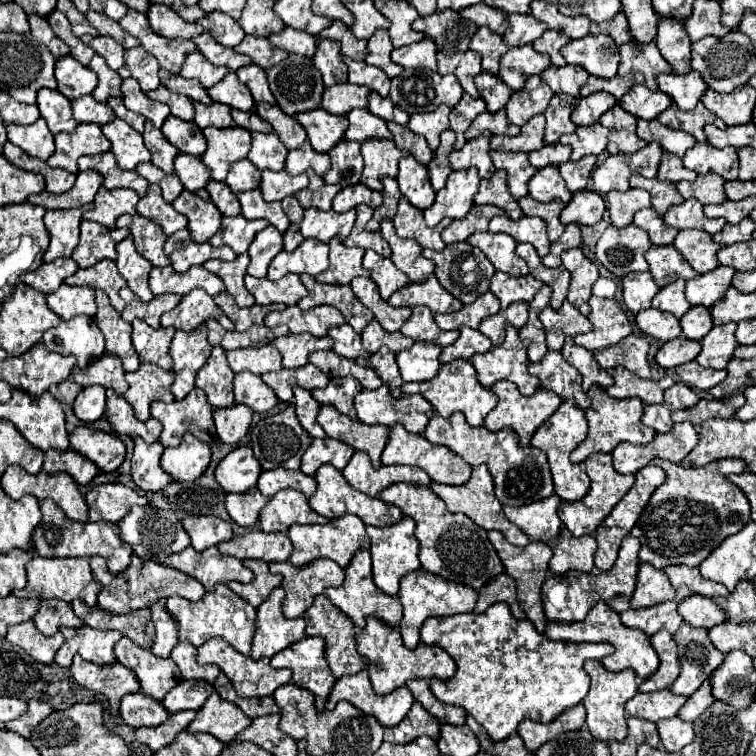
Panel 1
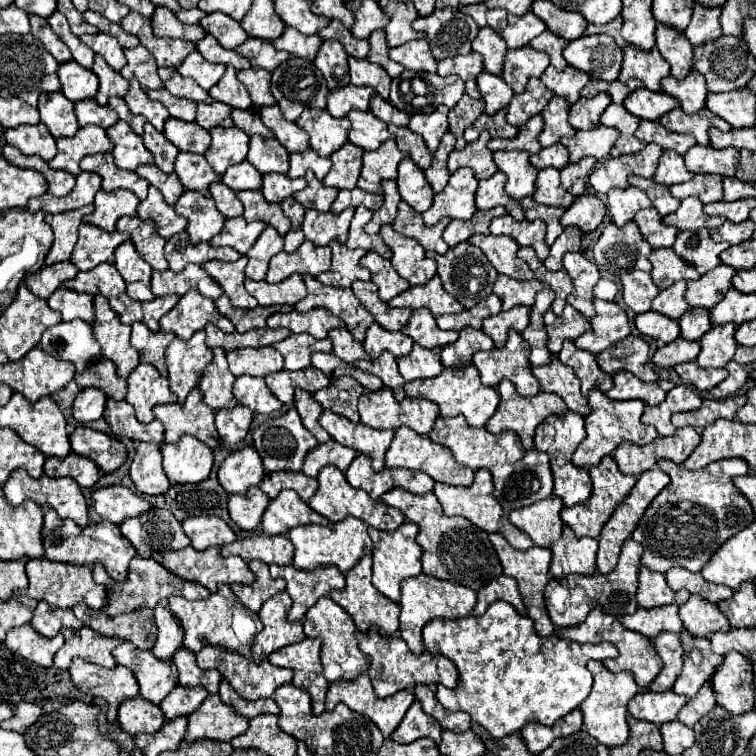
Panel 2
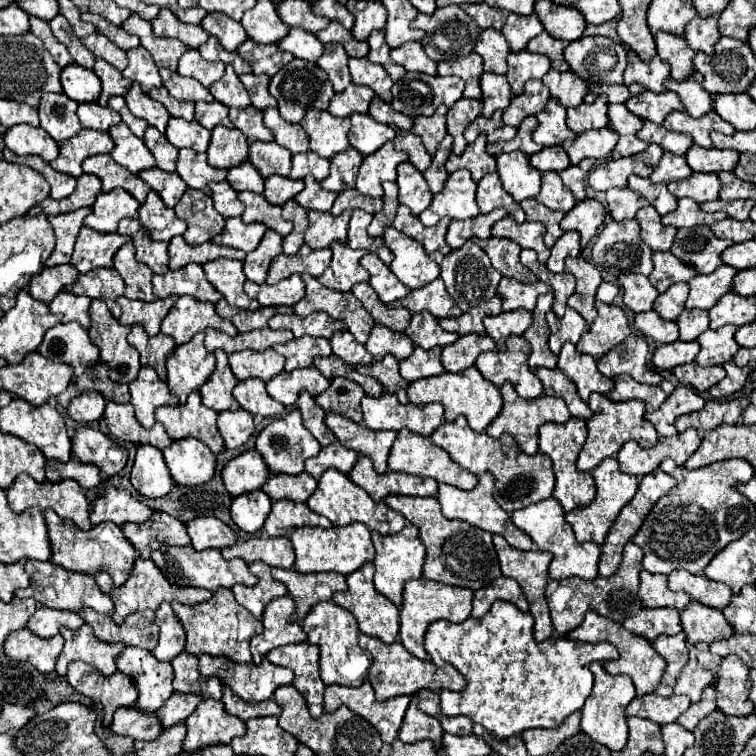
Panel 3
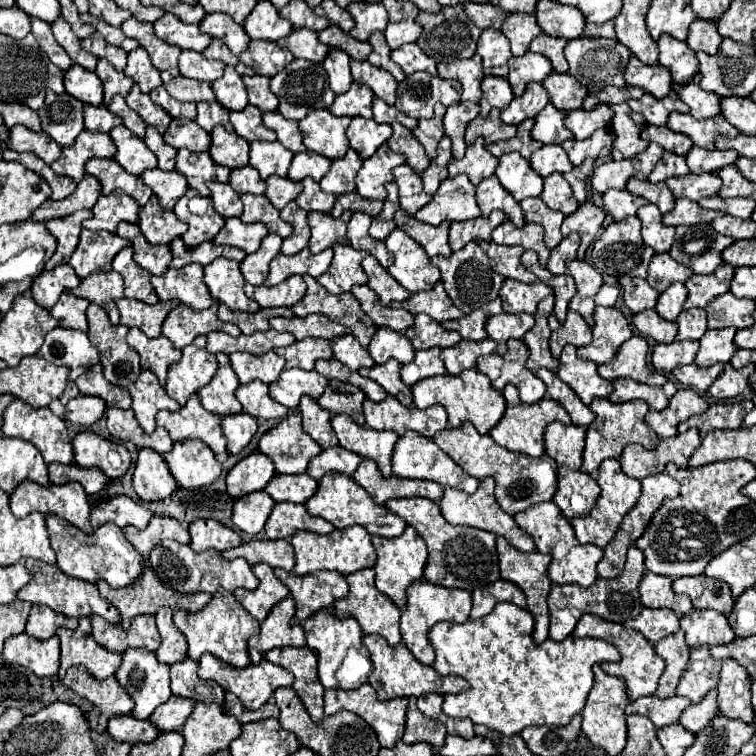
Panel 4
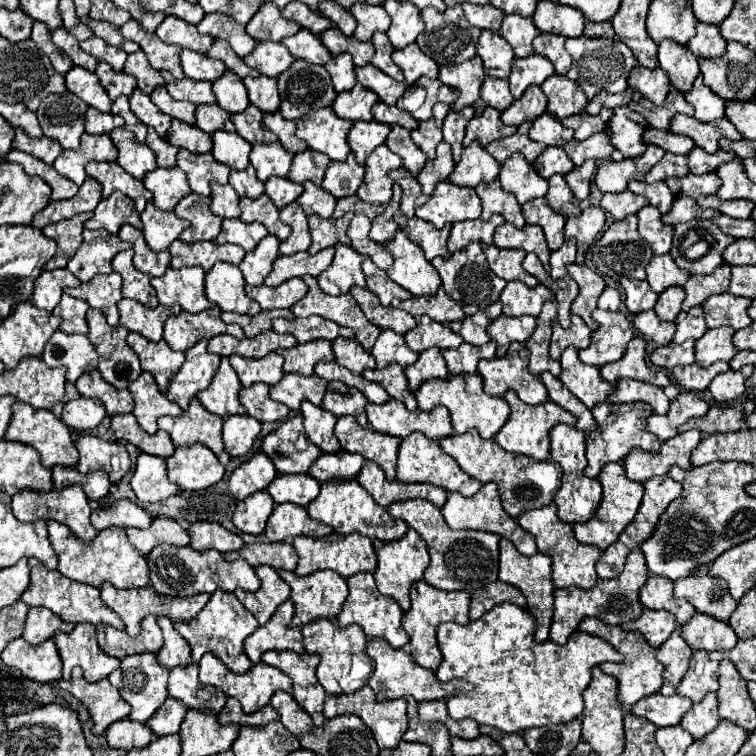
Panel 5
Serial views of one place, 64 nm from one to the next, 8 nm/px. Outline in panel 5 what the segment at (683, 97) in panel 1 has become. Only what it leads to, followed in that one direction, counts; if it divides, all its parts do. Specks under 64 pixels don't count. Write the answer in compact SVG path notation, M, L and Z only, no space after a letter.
M702 74L696 78L694 82L694 88L688 96L684 96L692 106L694 106L694 116L700 120L700 122L716 122L720 118L724 118L724 108L726 108L726 102L716 96L704 82L702 82Z

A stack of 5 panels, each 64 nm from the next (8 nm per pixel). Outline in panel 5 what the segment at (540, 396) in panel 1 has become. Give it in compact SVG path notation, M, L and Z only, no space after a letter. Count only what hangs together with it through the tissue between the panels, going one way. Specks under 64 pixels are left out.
M508 390L504 394L506 402L510 404L510 418L504 424L504 428L496 434L496 442L508 450L508 452L516 452L516 454L526 454L534 460L548 460L550 456L550 430L556 424L568 424L568 426L576 426L576 416L572 416L568 410L560 408L554 402L546 402L546 404L538 404L538 406L528 406L524 404L512 390Z

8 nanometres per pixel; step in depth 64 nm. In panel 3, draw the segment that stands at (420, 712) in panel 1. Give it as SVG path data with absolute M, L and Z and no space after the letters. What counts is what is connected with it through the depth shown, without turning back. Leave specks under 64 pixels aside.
M414 696L408 710L406 710L406 716L404 716L402 728L398 732L398 738L402 742L408 742L408 744L418 742L418 740L432 740L436 746L440 746L442 744L442 734L444 734L444 730L440 726L440 720L420 712L416 704L418 704L418 700Z

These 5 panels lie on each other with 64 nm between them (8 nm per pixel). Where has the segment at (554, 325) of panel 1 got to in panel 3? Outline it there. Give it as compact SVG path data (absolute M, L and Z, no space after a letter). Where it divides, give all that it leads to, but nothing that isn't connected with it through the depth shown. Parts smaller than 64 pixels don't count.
M566 308L566 314L562 318L556 318L552 312L546 314L548 326L550 326L550 350L554 356L560 354L560 348L564 342L572 342L578 344L582 334L588 330L586 320L572 308Z

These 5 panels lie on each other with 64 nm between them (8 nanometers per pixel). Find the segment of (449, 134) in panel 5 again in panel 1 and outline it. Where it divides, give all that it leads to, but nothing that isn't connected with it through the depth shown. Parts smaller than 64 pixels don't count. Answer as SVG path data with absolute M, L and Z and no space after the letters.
M464 94L462 100L456 104L456 108L452 108L452 112L450 112L450 128L456 132L456 144L454 144L456 150L460 150L466 144L466 140L464 140L466 128L484 110L486 110L484 100L482 98L472 98L468 94Z

